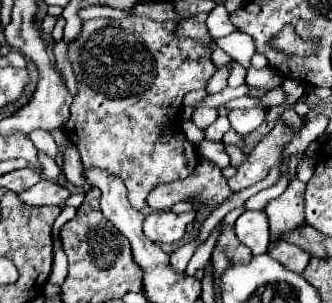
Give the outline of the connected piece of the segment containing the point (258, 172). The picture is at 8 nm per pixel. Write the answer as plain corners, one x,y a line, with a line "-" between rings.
278,119
274,129
252,149
246,163
236,171
234,177
228,179
230,189
236,193
236,191
242,191
242,189
254,185
256,181
264,179
268,175
270,167
280,159
282,147
290,141
292,135
294,135
294,131
288,129
286,125
282,125
282,121

